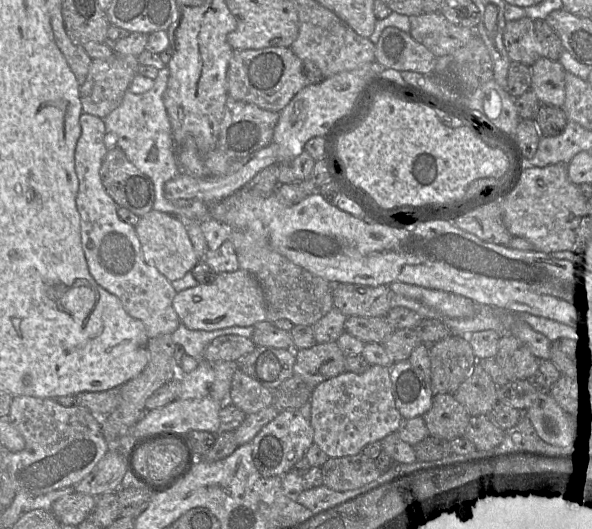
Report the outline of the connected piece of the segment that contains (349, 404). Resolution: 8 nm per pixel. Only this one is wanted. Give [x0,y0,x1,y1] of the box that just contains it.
[310,365,403,457]

